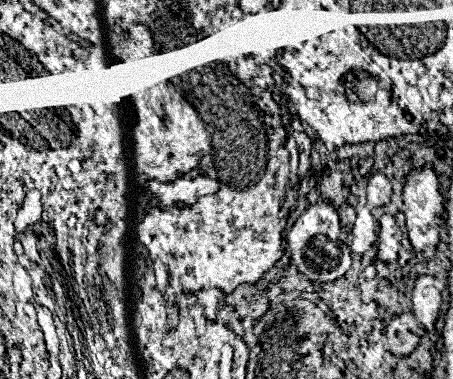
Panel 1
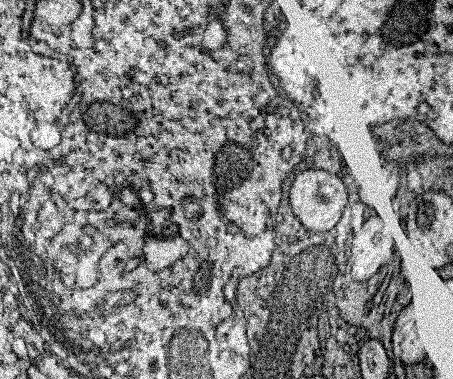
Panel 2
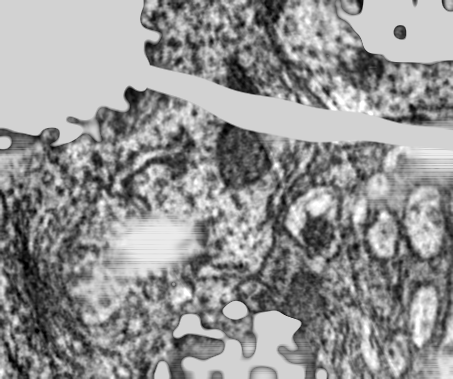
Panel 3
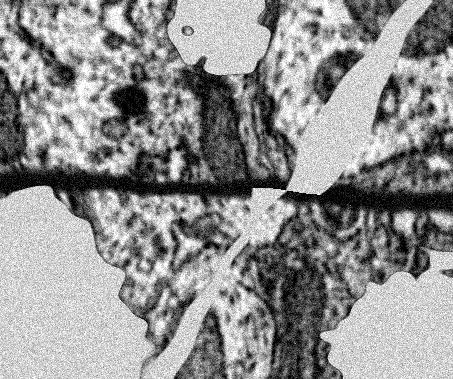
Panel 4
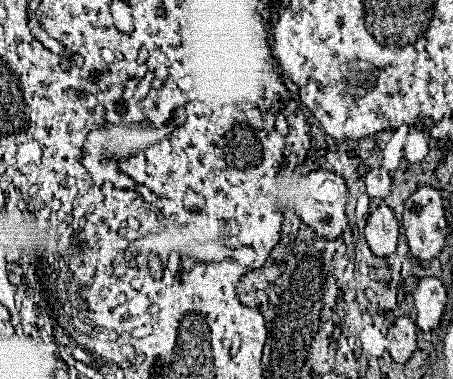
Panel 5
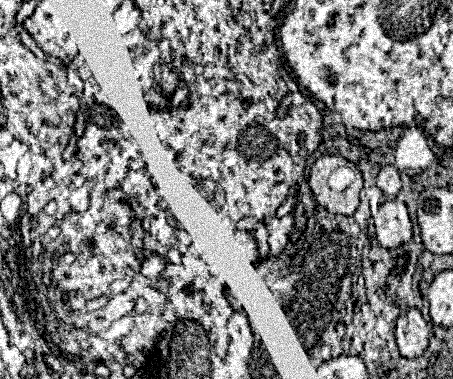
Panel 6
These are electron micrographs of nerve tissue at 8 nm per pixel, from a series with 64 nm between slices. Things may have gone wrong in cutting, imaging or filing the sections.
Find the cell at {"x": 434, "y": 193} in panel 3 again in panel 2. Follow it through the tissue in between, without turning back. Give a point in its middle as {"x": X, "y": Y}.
{"x": 433, "y": 230}

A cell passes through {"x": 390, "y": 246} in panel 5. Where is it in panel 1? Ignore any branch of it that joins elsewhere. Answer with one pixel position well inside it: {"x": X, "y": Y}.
{"x": 390, "y": 235}

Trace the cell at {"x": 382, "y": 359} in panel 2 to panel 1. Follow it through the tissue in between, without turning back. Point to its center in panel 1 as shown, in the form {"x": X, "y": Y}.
{"x": 403, "y": 330}

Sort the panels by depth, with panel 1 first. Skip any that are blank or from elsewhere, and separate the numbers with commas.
1, 4, 3, 5, 6, 2

